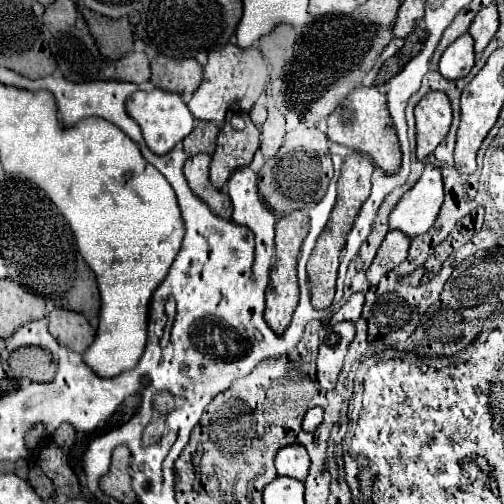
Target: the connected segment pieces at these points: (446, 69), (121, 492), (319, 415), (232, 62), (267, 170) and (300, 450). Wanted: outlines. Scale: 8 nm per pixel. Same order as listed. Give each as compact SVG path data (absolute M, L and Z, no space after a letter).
M463 33L441 55L439 71L445 79L461 79L471 71L473 65L475 65L473 37L469 33Z
M119 445L113 451L111 459L111 469L105 477L101 477L101 491L119 503L133 503L135 501L135 491L131 487L131 473L129 473L129 461L131 453L125 445Z
M313 407L305 413L305 419L303 419L303 427L305 431L315 431L321 423L323 423L323 409L321 407Z
M227 43L225 47L209 53L203 83L193 93L189 101L189 111L195 119L221 125L225 121L227 111L247 113L261 95L261 91L265 89L267 79L269 79L269 65L257 47L241 49L237 45Z
M299 123L299 127L287 133L283 147L277 157L265 161L259 173L259 193L265 203L275 213L289 213L295 209L303 209L309 203L317 203L325 197L327 185L333 177L333 165L329 157L329 139L319 127L309 127L307 123Z
M293 443L287 445L283 449L279 449L279 453L275 455L275 467L277 467L277 475L287 475L299 481L305 481L307 471L309 471L309 453L305 451L303 445Z

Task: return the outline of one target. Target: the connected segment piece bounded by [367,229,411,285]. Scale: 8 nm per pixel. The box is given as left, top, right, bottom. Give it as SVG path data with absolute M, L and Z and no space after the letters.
M391 229L385 237L385 243L379 247L379 251L375 255L375 261L371 263L371 267L367 271L367 279L373 285L377 285L385 273L389 273L393 267L401 265L407 259L409 245L411 245L411 239L405 233Z

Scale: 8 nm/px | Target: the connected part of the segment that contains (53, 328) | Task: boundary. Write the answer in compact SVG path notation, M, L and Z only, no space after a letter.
M55 309L49 313L49 333L65 347L83 353L95 339L95 329L75 311Z

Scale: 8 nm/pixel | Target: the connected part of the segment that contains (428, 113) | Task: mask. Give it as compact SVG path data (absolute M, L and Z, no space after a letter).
M441 91L427 93L415 107L417 121L417 159L425 159L445 139L451 127L451 103Z

